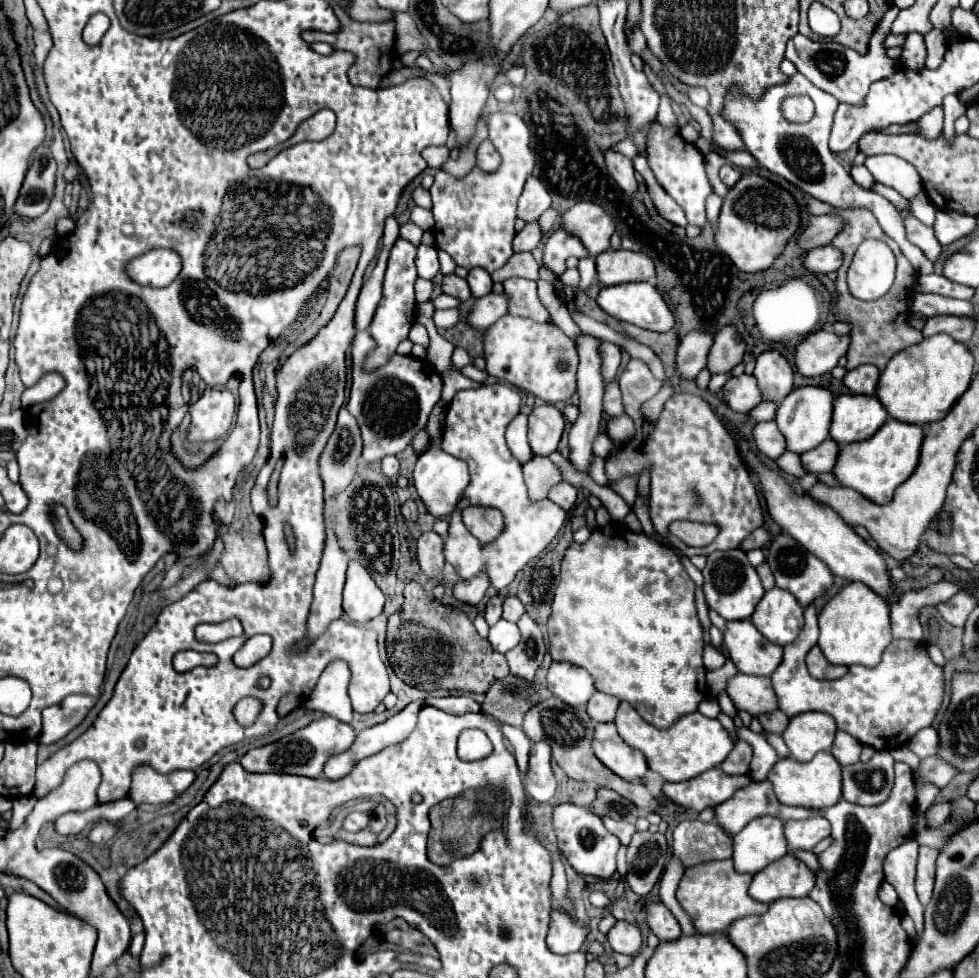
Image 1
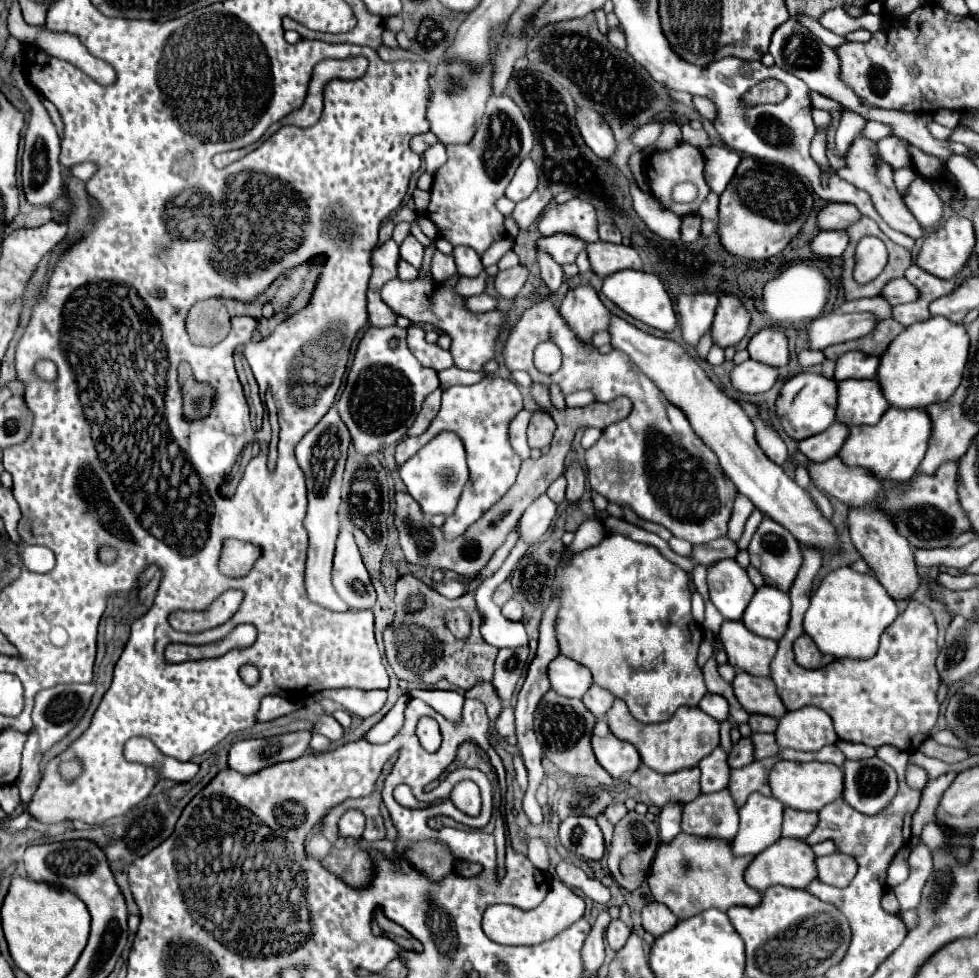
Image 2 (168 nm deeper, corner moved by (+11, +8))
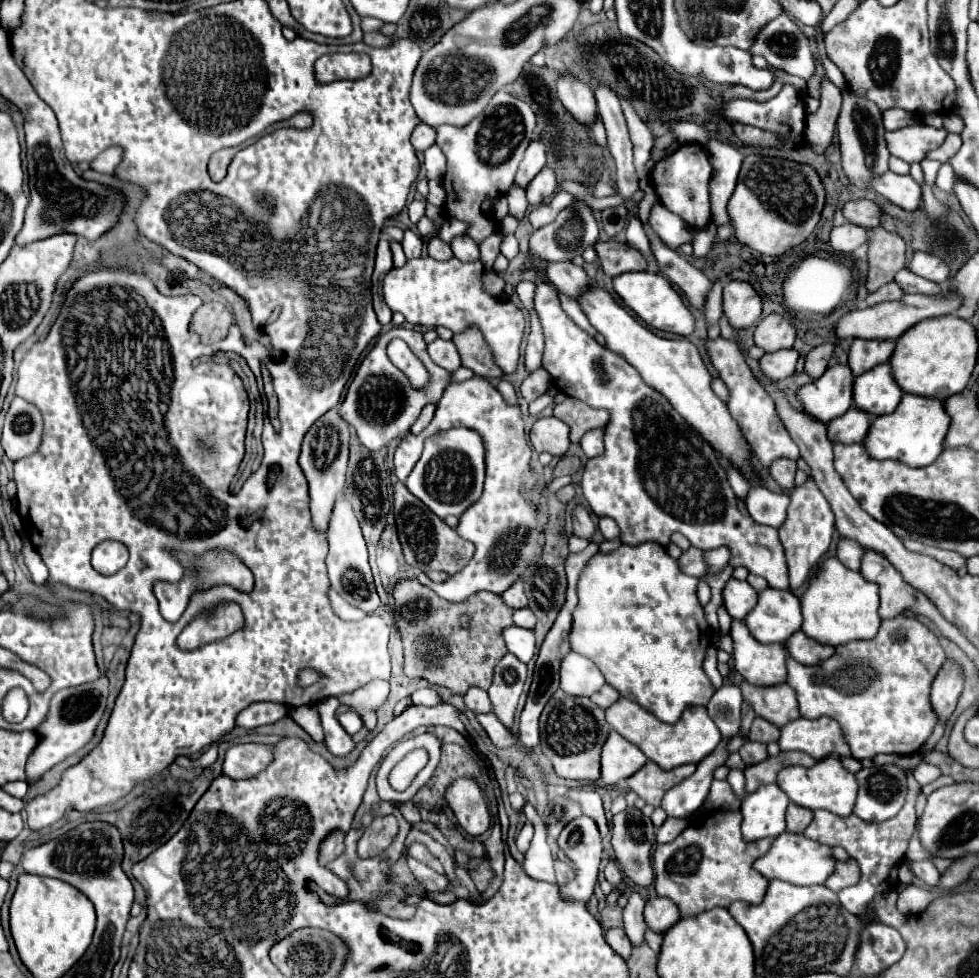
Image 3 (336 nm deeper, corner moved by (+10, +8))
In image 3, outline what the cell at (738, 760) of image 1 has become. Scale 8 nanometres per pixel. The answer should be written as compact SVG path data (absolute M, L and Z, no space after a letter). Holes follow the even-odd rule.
M747 741L747 743L739 749L739 755L741 755L741 759L745 761L745 765L761 763L763 759L767 759L767 745Z

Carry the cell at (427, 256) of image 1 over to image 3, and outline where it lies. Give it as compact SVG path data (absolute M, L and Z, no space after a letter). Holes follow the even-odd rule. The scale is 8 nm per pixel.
M407 229L407 231L405 231L405 237L403 237L403 241L401 241L401 245L403 245L403 251L405 251L405 255L407 255L409 259L411 259L411 257L421 257L423 239L421 239L415 231Z

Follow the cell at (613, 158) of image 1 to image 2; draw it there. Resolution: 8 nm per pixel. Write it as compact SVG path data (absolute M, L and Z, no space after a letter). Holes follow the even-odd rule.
M580 111L576 113L576 121L582 133L582 139L586 141L586 145L604 161L610 161L612 155L616 153L616 141L612 135L612 129L608 127L608 123L604 123L604 119L600 119L600 115L596 115L596 111Z

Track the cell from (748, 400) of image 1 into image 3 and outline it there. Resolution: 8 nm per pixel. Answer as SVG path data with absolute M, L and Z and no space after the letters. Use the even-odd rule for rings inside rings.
M779 349L775 353L767 353L761 359L761 371L769 381L781 381L795 373L795 365L801 353L797 349Z

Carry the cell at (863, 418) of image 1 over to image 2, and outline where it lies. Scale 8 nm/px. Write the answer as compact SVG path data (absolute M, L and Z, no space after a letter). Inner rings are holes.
M846 379L838 383L838 423L848 427L874 425L880 421L886 409L888 401L884 399L880 385L874 379Z

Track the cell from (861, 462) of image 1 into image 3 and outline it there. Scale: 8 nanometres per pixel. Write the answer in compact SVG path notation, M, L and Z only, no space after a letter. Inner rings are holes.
M905 393L893 413L873 419L869 435L865 437L865 447L875 459L897 459L909 467L927 467L943 453L943 441L949 425L951 417L947 415L943 401Z

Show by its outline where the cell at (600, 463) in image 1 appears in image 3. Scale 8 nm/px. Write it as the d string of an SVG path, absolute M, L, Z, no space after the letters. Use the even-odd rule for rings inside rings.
M600 517L598 529L605 539L612 540L620 535L619 528L615 521L609 517Z

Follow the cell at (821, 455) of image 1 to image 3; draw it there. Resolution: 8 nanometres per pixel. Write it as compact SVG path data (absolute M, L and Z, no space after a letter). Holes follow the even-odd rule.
M851 407L845 415L841 415L839 419L833 419L833 423L827 425L827 431L831 441L841 439L843 443L859 443L865 439L869 427L871 427L869 413L857 407Z

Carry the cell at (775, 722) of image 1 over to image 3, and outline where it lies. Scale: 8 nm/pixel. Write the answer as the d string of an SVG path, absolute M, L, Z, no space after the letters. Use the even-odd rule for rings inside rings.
M755 717L751 731L749 731L749 739L751 741L759 741L759 743L771 743L771 741L779 741L779 729L775 725L771 725L769 721Z

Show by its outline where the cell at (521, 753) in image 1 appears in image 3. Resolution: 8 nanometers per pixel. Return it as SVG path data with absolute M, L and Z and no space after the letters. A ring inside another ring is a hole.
M533 805L525 807L525 817L533 823L535 827L535 837L531 841L529 851L525 853L525 861L523 861L523 871L537 881L555 881L555 873L553 873L553 855L551 849L547 845L547 831L545 831L545 823L541 821L539 813L533 809Z

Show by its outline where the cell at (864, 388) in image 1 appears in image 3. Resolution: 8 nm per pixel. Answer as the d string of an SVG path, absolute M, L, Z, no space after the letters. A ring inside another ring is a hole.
M855 339L849 351L849 367L853 375L861 375L863 371L873 369L875 365L887 363L893 355L895 343L885 341L885 339Z

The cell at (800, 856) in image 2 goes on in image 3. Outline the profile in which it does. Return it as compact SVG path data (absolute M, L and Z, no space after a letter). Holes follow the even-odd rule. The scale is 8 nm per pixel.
M785 831L775 839L773 847L761 859L755 861L753 867L761 875L767 875L767 879L781 879L793 885L819 885L827 881L827 877L835 871L835 865L837 859L833 857L833 849L829 845L807 839L805 835L799 833Z

